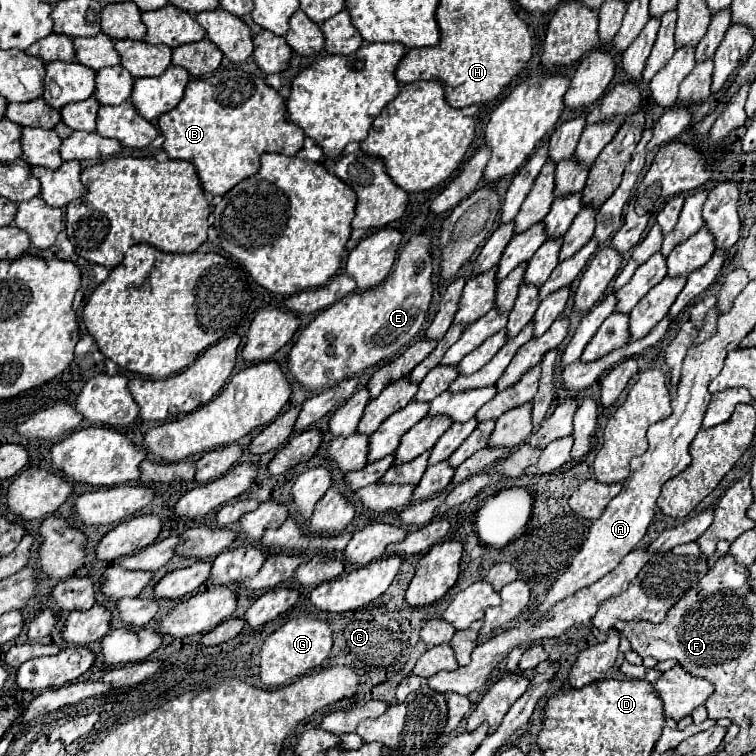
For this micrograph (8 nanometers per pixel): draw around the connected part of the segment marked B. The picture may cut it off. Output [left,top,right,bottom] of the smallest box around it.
[159,69,305,195]

